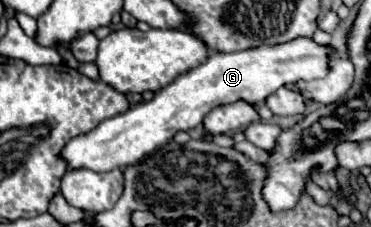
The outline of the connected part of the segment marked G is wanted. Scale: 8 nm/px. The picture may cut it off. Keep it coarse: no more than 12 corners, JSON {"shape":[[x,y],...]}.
{"shape":[[310,37],[214,53],[74,137],[68,169],[134,165],[214,107],[326,77]]}

